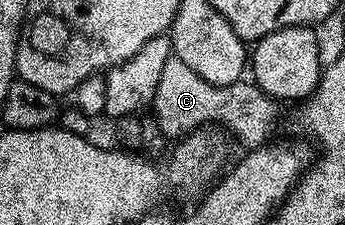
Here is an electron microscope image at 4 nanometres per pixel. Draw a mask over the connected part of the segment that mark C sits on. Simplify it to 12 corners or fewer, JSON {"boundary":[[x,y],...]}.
{"boundary":[[175,55],[150,106],[183,138],[226,123],[245,150],[269,142],[279,102],[255,82],[208,83]]}

